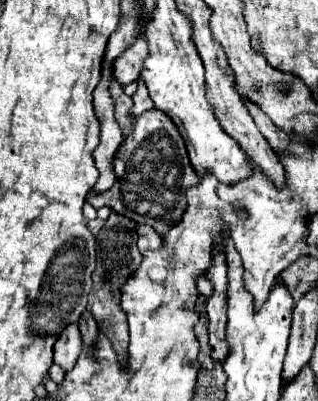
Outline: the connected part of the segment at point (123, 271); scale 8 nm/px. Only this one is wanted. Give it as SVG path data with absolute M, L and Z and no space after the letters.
M116 210L110 212L108 220L104 222L102 230L96 236L96 270L92 274L92 282L94 288L88 296L88 310L94 314L98 326L102 328L102 332L110 338L118 362L126 362L128 358L128 322L126 322L126 312L122 312L120 308L120 288L124 286L124 282L134 274L134 270L138 270L140 262L142 262L142 254L138 252L138 234L134 234L136 230L136 222L132 218L126 218L124 214L118 214Z

